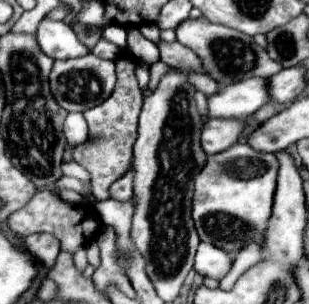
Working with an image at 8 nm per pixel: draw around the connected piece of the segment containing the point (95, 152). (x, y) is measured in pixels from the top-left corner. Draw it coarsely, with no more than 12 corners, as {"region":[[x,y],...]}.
{"region":[[116,59],[114,93],[84,113],[98,141],[74,161],[96,199],[130,167],[142,89],[132,59]]}

